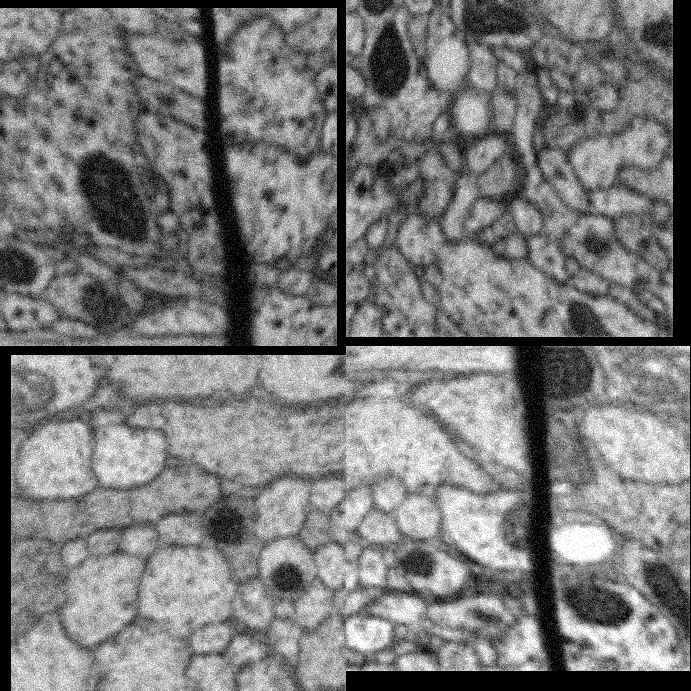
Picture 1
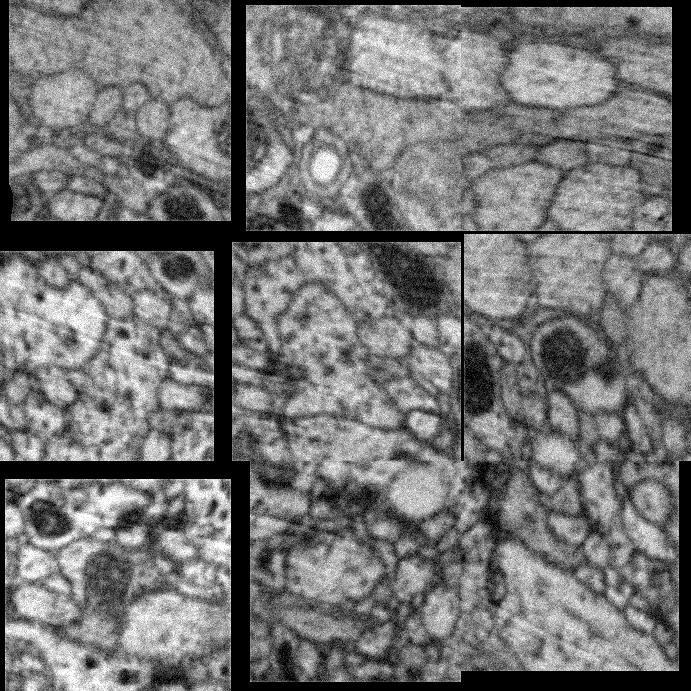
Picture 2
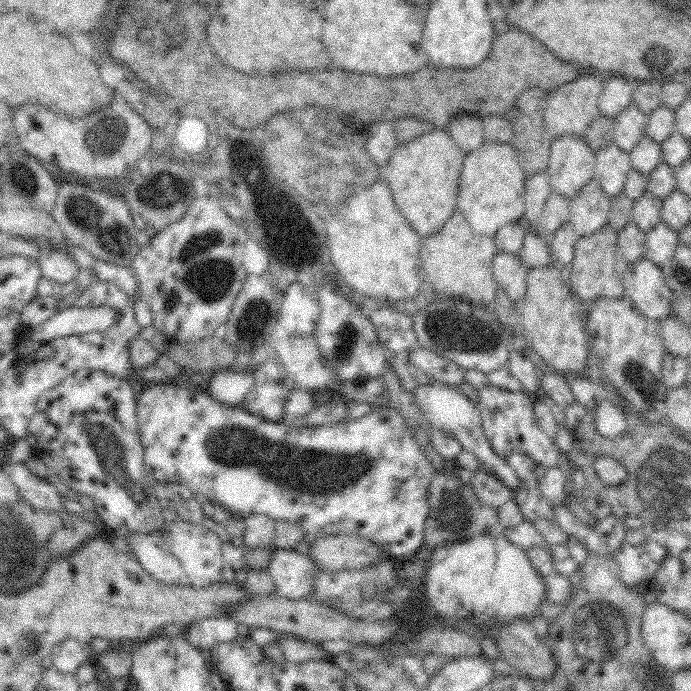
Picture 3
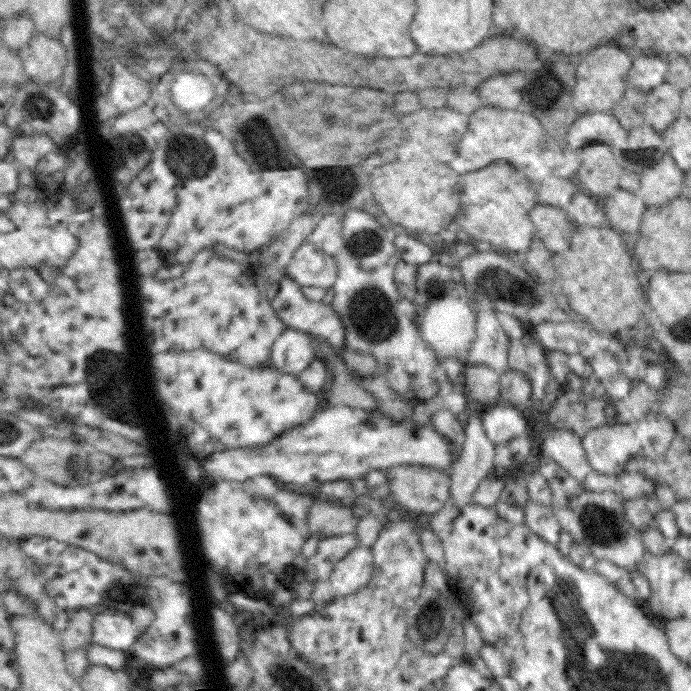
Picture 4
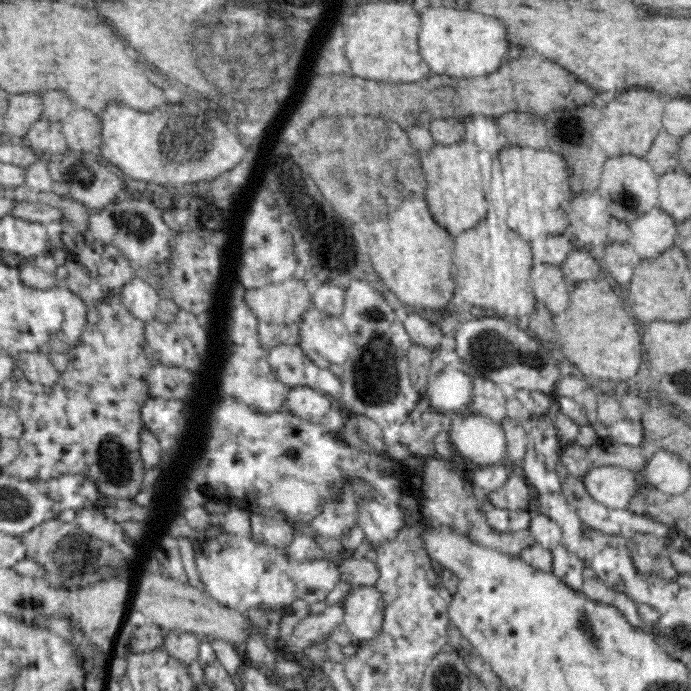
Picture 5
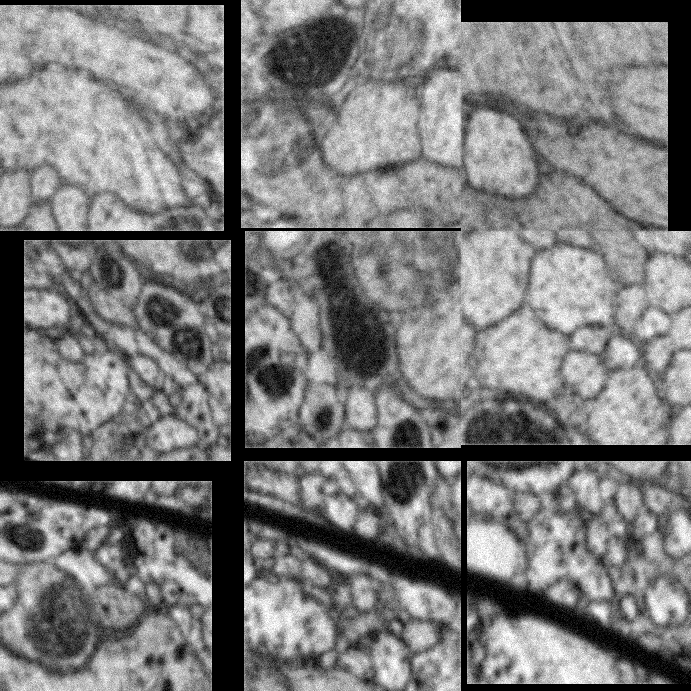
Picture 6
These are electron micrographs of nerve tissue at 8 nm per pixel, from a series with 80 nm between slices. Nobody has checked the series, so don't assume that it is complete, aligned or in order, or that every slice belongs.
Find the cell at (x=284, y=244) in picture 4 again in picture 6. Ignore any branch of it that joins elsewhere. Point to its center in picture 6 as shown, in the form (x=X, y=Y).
(x=321, y=415)

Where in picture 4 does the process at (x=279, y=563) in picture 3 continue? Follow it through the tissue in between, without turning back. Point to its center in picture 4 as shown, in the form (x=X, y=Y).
(x=352, y=575)

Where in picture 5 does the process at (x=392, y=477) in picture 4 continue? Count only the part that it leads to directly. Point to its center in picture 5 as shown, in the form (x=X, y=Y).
(x=572, y=658)

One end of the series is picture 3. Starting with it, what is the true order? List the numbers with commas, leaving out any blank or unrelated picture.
3, 6, 2, 5, 1, 4

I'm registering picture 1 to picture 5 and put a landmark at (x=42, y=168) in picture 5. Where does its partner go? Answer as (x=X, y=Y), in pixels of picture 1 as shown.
(x=377, y=564)

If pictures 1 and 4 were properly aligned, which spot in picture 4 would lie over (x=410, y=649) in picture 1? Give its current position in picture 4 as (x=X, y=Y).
(x=26, y=197)

